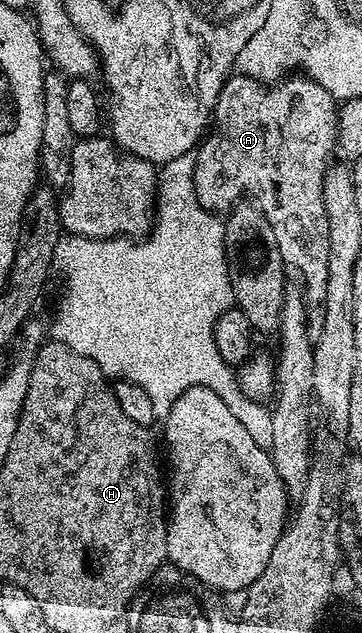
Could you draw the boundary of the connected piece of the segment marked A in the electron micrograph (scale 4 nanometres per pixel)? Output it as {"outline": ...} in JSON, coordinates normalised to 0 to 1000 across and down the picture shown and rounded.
{"outline":[[[663,115],[635,117],[633,123],[622,126],[622,133],[610,136],[599,164],[588,167],[583,205],[564,215],[561,224],[539,239],[544,259],[533,264],[528,281],[533,286],[533,303],[544,308],[550,324],[580,336],[610,336],[599,333],[622,336],[674,310],[666,308],[674,302],[702,302],[710,306],[710,314],[704,313],[707,325],[718,329],[721,338],[732,341],[735,351],[743,352],[754,363],[754,371],[776,371],[776,384],[787,384],[787,390],[798,390],[798,384],[831,384],[831,403],[854,403],[854,390],[865,390],[865,403],[876,403],[876,390],[898,390],[898,370],[909,367],[903,362],[903,336],[892,324],[892,286],[898,284],[901,270],[914,262],[909,250],[923,250],[925,245],[934,167],[934,158],[920,155],[920,148],[912,144],[892,141],[892,134],[881,134],[840,115],[809,115],[762,131],[740,134]]]}

